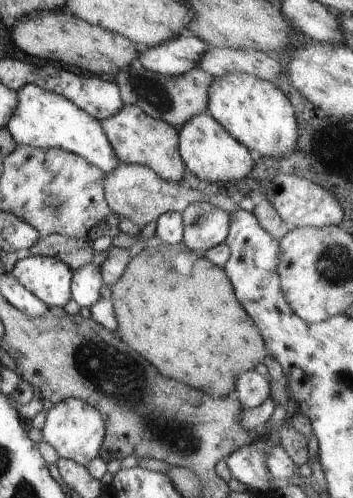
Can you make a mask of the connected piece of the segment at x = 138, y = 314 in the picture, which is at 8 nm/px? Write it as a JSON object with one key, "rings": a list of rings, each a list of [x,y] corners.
{"rings":[[[158,243],[157,245],[148,244],[143,250],[135,254],[128,262],[124,273],[119,280],[110,288],[113,299],[115,316],[117,317],[117,331],[120,339],[138,351],[142,357],[146,357],[162,375],[172,377],[176,381],[182,381],[194,389],[200,389],[212,397],[227,397],[230,391],[235,389],[237,377],[245,371],[254,370],[258,363],[263,363],[267,353],[265,350],[265,341],[253,319],[246,313],[246,310],[239,305],[238,298],[234,293],[234,288],[223,268],[214,265],[202,252],[191,250],[184,243],[168,245]]]}

